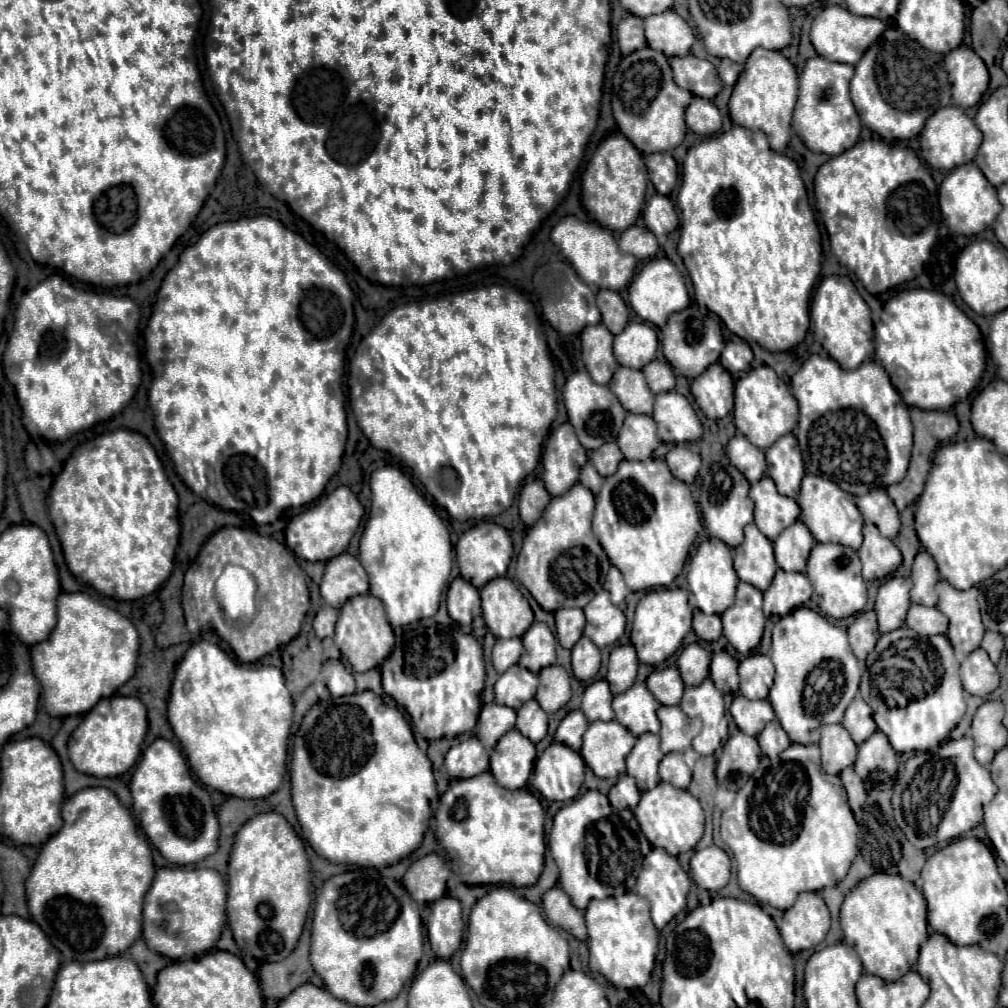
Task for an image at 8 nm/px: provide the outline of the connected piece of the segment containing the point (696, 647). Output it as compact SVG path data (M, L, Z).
M689 643L683 647L677 667L681 671L681 677L685 679L685 685L697 685L709 675L709 661L711 653L701 647L699 643Z

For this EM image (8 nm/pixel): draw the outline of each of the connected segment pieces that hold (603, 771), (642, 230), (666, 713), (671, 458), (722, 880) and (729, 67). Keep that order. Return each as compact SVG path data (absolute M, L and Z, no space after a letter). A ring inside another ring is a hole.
M593 721L583 735L581 757L597 777L619 777L625 773L625 757L637 741L621 723Z
M631 225L629 229L621 231L617 235L617 243L619 243L621 251L625 251L637 259L653 257L659 249L655 235L643 225Z
M659 707L657 717L661 721L661 751L689 751L691 739L697 735L697 723L687 719L687 715L679 707Z
M675 445L667 455L665 461L673 475L685 483L693 483L699 467L701 467L701 457L697 451L689 449L687 445Z
M717 845L701 849L691 857L691 877L701 889L719 891L729 883L729 875L731 859Z
M721 59L721 65L717 67L717 73L719 73L719 79L725 83L725 85L735 85L739 73L743 71L743 65L731 61L731 59Z

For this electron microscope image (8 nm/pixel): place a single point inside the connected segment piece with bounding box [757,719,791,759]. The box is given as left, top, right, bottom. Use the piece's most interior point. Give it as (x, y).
(773, 740)

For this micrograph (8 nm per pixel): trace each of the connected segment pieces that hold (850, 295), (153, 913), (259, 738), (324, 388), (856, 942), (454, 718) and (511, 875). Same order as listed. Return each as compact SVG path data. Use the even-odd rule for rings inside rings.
M831 275L821 279L811 303L811 321L815 327L815 339L831 355L831 359L841 363L843 369L857 369L873 355L871 311L849 277Z
M163 867L157 869L143 905L143 939L149 949L171 959L193 959L215 947L225 925L227 885L215 869Z
M199 641L187 649L175 669L169 697L169 723L177 739L183 743L181 747L187 753L189 765L207 787L241 799L261 799L271 795L283 781L291 721L293 699L285 687L285 677L277 667L237 667L237 661L219 645Z
M259 215L217 223L209 231L205 231L195 245L187 247L179 255L177 265L165 275L157 293L159 301L155 301L155 309L143 331L145 357L153 371L161 371L159 377L151 383L149 405L155 415L155 429L175 463L177 475L185 483L189 483L187 487L193 493L201 495L205 501L221 509L243 511L255 523L273 523L281 511L289 507L301 507L317 499L323 493L327 481L339 471L341 455L347 441L346 396L341 388L341 379L346 370L343 353L353 331L353 293L345 275L335 269L319 249L307 245L301 235L289 231L281 221Z
M875 873L847 893L841 905L843 939L857 951L867 973L895 981L913 969L921 941L927 939L927 905L923 893L901 875Z
M459 628L454 629L455 661L453 665L432 674L427 679L407 677L397 673L395 661L399 659L395 653L385 659L381 665L383 675L383 691L391 695L399 705L407 709L411 715L411 723L415 733L423 739L443 739L443 737L457 737L467 733L475 727L477 715L481 709L481 691L485 685L485 663L483 663L483 649L475 641L473 635L465 635Z
M489 771L475 775L473 779L453 779L449 789L441 795L441 805L435 813L435 835L437 841L445 847L451 861L453 873L467 885L513 885L527 887L535 885L545 863L545 839L543 839L543 821L545 811L537 797L527 789L509 791L493 779Z

